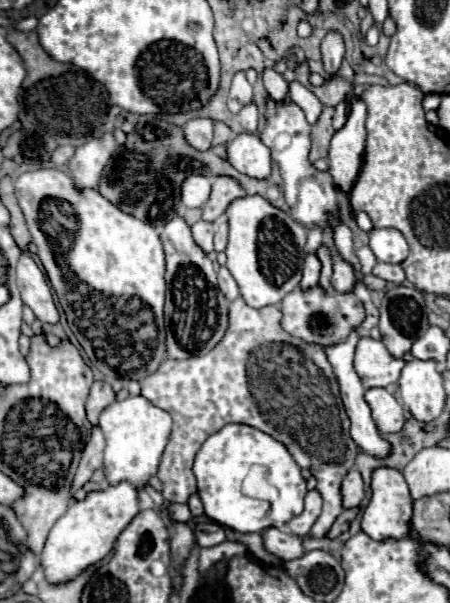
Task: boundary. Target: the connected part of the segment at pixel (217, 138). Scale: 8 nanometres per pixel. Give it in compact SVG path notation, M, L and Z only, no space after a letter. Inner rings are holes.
M218 122L218 124L214 126L214 140L212 140L212 146L218 146L218 144L226 144L226 142L228 142L232 136L234 136L234 134L230 132L230 128L228 128L226 124Z

